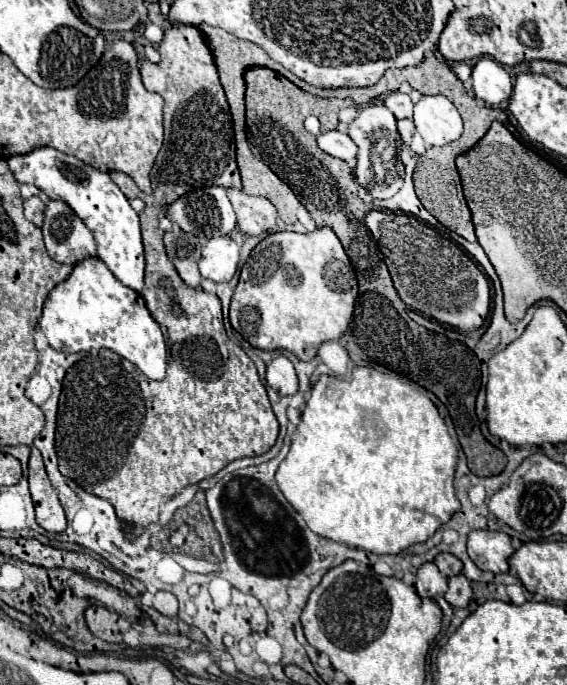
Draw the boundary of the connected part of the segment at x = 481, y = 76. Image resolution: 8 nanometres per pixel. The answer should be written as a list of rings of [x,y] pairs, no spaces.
[[[480,58],[472,68],[472,90],[486,106],[498,106],[512,94],[512,80],[502,64],[492,58]]]

